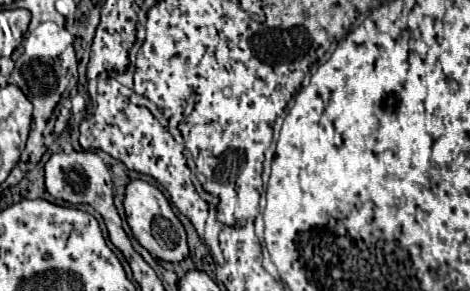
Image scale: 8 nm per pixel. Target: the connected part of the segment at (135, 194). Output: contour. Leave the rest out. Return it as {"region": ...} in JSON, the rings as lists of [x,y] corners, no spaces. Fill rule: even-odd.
{"region":[[[131,180],[125,188],[123,204],[125,204],[125,214],[127,214],[127,224],[131,226],[133,236],[143,248],[147,248],[153,256],[167,260],[167,262],[179,262],[187,256],[189,248],[187,248],[187,236],[185,236],[183,224],[179,222],[167,198],[157,186],[145,180]]]}

